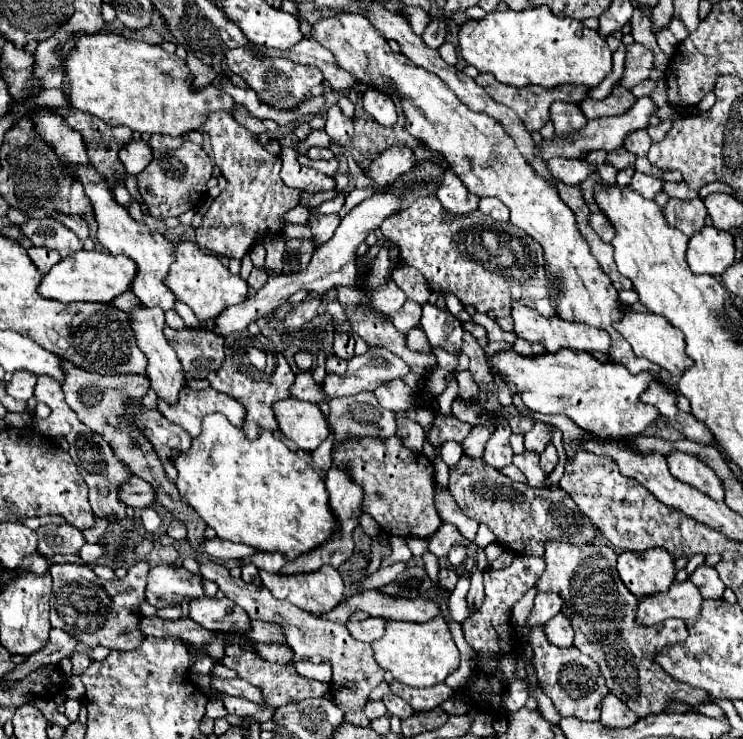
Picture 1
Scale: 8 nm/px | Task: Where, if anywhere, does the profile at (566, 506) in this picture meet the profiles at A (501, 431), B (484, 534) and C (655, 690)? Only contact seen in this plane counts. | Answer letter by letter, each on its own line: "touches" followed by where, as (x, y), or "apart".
A: touches (489, 465)
B: touches (490, 530)
C: touches (564, 541)

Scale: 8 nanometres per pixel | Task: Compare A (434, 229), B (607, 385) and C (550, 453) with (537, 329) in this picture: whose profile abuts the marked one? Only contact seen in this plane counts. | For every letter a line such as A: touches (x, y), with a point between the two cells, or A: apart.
A: touches (528, 306)
B: touches (567, 348)
C: apart

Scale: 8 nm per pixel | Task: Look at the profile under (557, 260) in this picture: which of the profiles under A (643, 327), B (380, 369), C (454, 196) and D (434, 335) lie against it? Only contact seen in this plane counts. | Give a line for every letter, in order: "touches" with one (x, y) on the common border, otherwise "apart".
A: touches (630, 344)
B: apart
C: touches (464, 184)
D: apart

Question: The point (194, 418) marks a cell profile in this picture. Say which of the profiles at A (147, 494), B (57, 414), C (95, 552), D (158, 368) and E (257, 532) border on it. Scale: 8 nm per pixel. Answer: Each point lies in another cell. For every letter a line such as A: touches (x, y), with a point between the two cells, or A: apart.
A: apart
B: apart
C: apart
D: touches (170, 402)
E: touches (220, 413)

